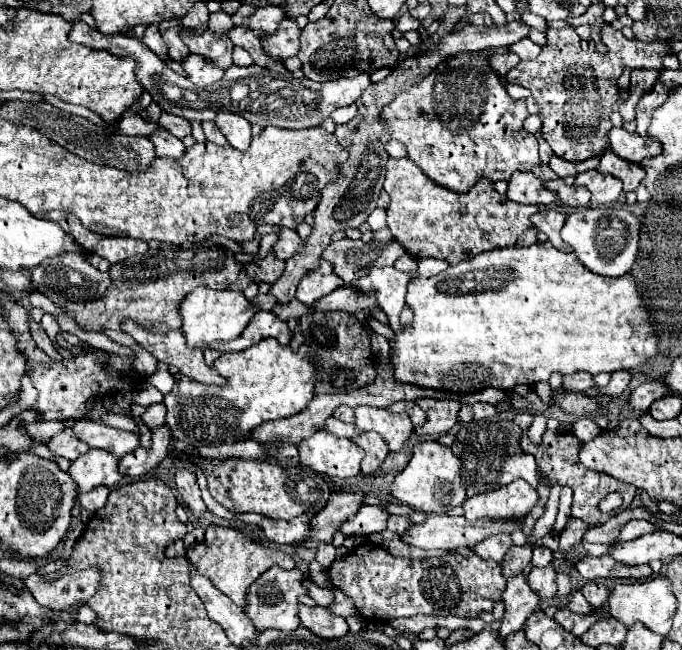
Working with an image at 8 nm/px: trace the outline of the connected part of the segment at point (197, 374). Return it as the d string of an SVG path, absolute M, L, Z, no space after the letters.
M133 321L123 323L123 331L131 335L143 349L147 349L157 361L165 365L175 365L183 375L187 375L193 381L201 383L215 383L215 385L229 385L225 377L215 373L213 367L205 365L203 353L191 353L183 341L183 333L171 331L165 335L153 335L145 329L139 329Z

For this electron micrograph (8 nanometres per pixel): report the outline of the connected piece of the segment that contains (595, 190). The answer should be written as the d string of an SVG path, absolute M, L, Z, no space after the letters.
M601 171L579 173L575 177L575 185L583 185L591 191L591 205L611 205L621 195L621 181Z

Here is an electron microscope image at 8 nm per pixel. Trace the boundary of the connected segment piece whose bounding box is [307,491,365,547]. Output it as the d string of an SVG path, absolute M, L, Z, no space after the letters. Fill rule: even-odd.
M335 491L331 493L327 505L315 515L315 521L311 521L311 527L315 529L315 537L307 541L307 547L315 547L317 543L331 541L335 529L349 517L353 517L361 507L363 507L363 497L361 493L345 493L345 491Z

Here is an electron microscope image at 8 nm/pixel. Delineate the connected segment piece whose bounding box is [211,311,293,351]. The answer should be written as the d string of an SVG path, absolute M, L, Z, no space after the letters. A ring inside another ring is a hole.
M257 311L235 341L229 341L227 345L211 345L211 347L219 351L243 351L265 337L277 337L281 343L289 343L293 339L293 331L289 331L287 321L279 319L273 311Z

